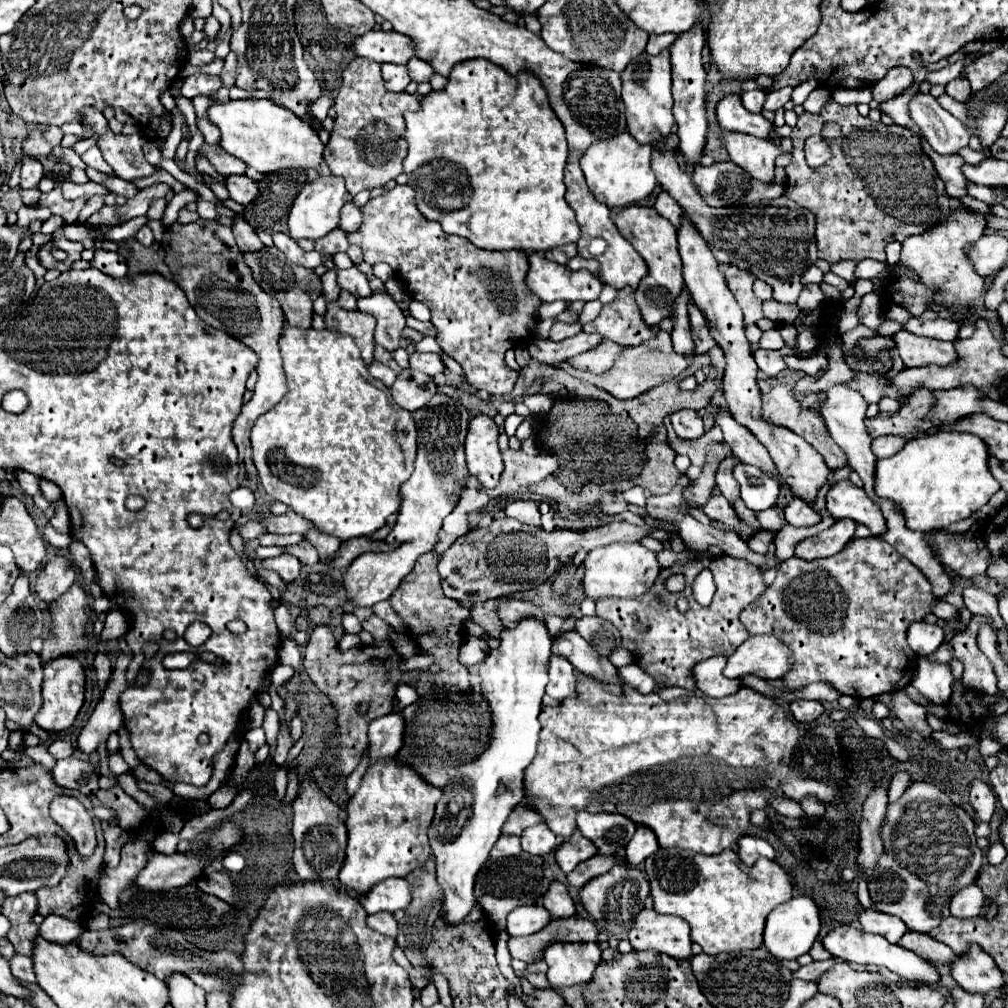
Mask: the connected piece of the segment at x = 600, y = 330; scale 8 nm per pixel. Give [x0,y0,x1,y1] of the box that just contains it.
[583,286,653,346]

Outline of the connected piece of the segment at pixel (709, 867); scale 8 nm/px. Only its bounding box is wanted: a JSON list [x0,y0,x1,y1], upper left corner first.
[645,848,793,954]

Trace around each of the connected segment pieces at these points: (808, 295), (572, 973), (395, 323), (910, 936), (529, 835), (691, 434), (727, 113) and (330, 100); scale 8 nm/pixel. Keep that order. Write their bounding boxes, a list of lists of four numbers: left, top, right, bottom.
[[797,284,825,312],[545,942,601,986],[357,292,405,350],[899,932,957,966],[521,822,563,856],[671,410,703,440],[717,94,771,138],[309,95,334,122]]

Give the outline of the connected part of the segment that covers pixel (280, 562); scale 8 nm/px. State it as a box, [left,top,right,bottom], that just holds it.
[265,554,301,582]

